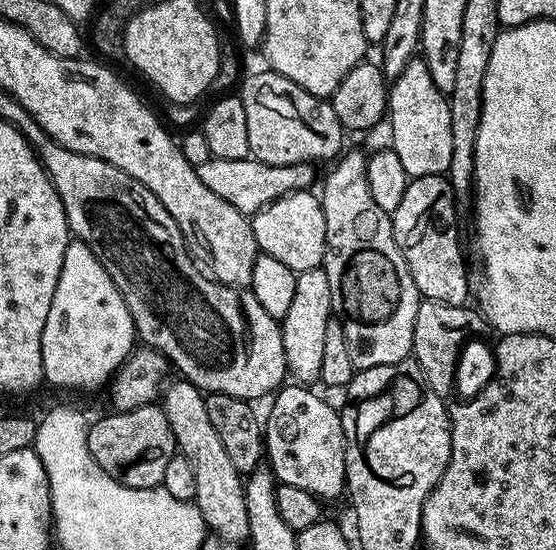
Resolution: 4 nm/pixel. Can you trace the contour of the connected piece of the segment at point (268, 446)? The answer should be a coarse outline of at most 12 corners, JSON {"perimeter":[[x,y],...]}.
{"perimeter":[[287,384],[265,418],[265,458],[282,484],[344,493],[340,411]]}

